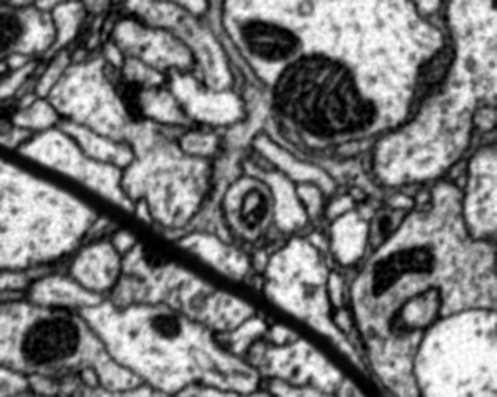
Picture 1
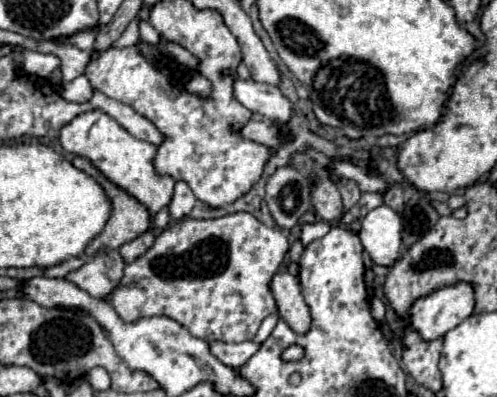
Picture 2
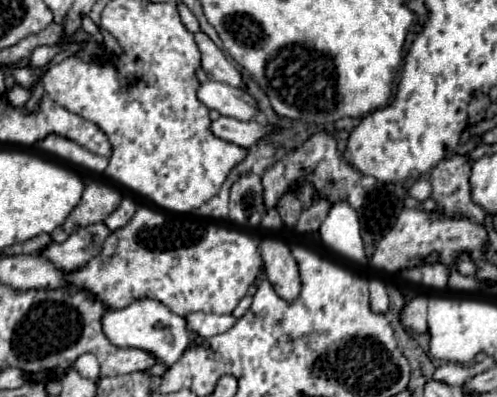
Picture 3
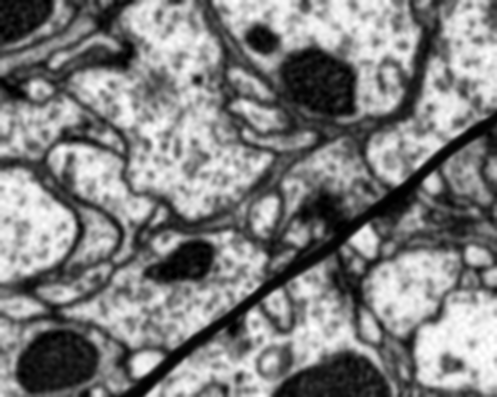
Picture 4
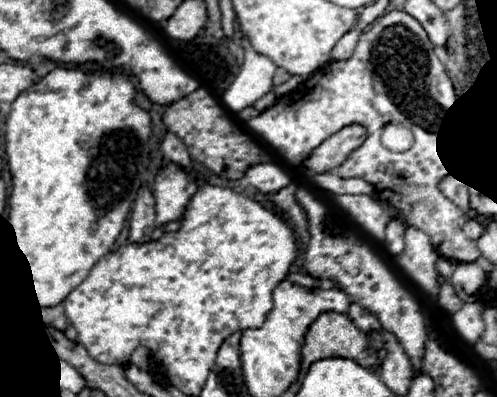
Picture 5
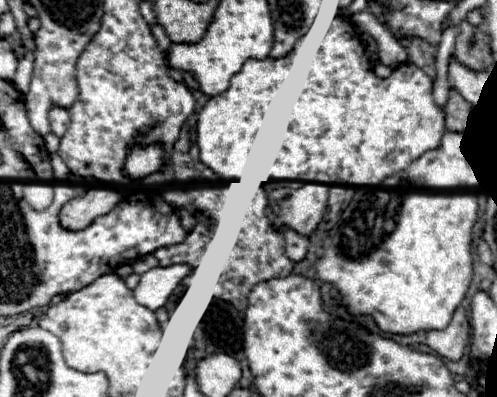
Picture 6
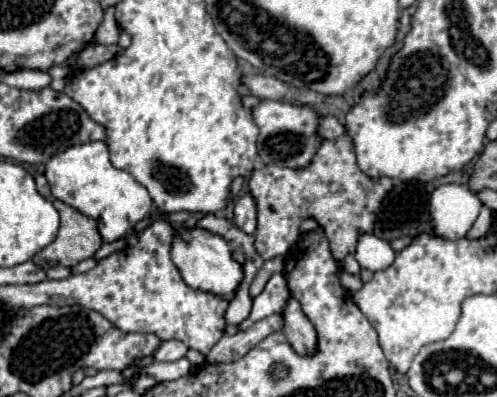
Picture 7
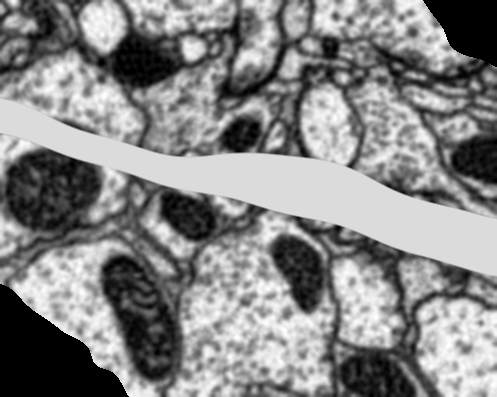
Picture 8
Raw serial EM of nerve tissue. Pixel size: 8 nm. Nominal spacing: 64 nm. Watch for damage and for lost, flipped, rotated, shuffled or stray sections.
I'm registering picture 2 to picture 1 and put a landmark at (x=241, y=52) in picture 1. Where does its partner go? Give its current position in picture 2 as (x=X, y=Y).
(x=280, y=48)

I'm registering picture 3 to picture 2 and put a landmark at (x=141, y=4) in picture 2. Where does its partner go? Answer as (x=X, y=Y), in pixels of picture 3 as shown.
(x=90, y=8)

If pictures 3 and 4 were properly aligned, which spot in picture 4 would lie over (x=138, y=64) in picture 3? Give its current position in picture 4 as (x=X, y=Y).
(x=157, y=69)

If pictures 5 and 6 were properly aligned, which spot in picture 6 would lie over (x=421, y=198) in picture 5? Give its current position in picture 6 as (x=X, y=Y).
(x=27, y=159)

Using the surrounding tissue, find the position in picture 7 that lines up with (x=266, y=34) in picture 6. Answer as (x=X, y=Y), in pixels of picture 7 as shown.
(x=88, y=148)

